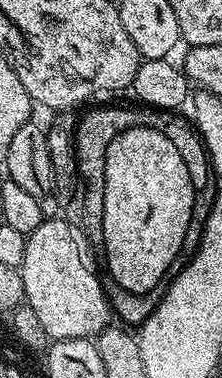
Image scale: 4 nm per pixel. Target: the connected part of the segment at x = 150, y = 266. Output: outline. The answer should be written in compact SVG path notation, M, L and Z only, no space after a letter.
M139 125L133 129L124 129L122 135L118 135L108 145L106 151L106 174L108 174L108 213L104 213L104 229L108 229L108 262L112 273L116 273L120 285L128 285L128 289L148 289L164 273L164 265L177 263L183 251L183 239L186 236L186 229L190 225L192 209L198 198L194 183L190 179L190 171L186 171L186 162L182 160L182 155L178 155L178 147L162 135L162 131L151 129L145 125Z

